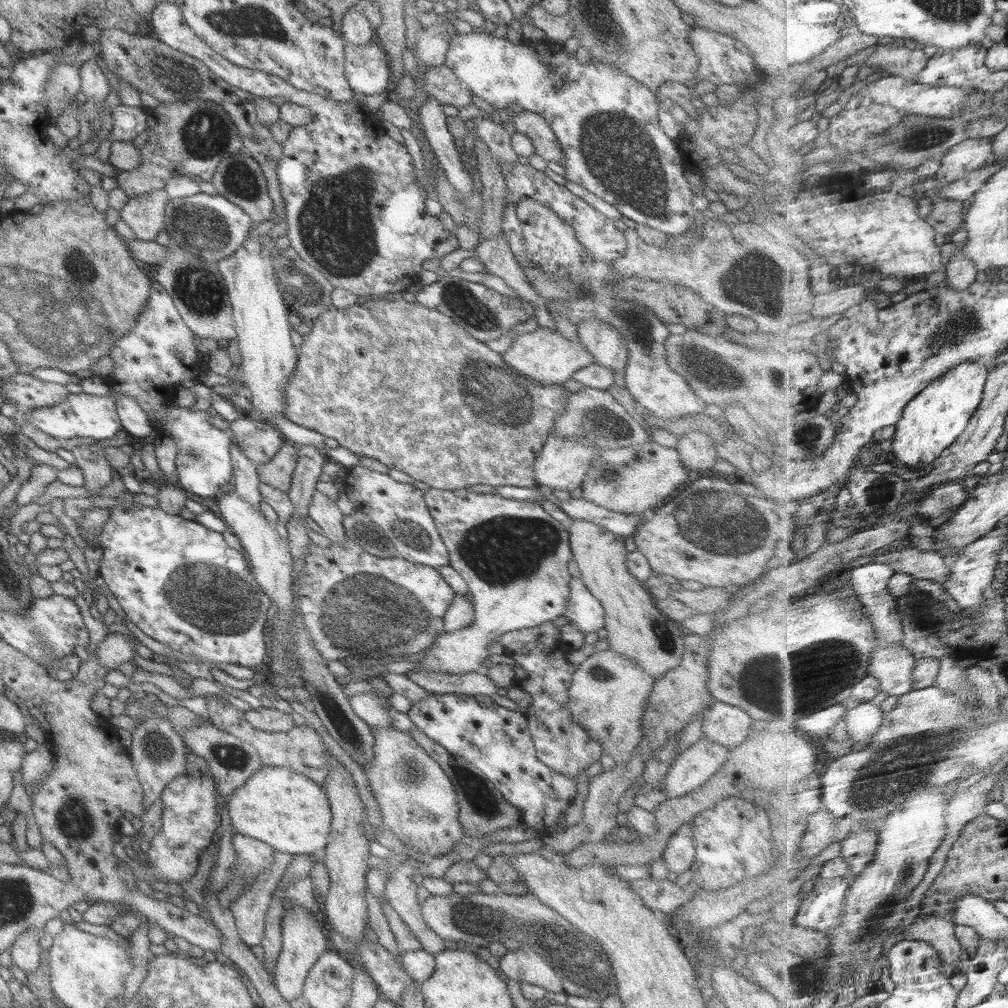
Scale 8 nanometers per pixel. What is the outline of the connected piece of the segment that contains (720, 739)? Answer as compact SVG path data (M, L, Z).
M712 701L702 714L702 737L727 750L741 744L748 737L751 717L736 706Z

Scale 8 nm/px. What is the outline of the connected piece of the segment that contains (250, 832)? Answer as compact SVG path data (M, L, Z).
M263 766L236 788L226 802L231 821L229 829L234 833L264 842L274 851L288 855L309 855L323 850L330 833L329 807L324 790L307 777L294 773L288 768Z

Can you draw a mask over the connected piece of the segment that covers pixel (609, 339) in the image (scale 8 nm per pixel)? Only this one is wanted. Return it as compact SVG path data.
M590 318L577 324L576 335L591 355L592 363L608 368L612 385L623 387L627 353L620 334L612 326Z

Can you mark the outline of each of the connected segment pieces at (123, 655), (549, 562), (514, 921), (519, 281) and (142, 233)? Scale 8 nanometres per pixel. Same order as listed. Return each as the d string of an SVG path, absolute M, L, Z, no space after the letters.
M107 633L93 651L96 659L109 671L121 662L128 662L139 641L121 633Z
M428 489L426 492L422 492L423 502L429 511L429 516L434 523L435 529L441 538L442 544L448 552L448 565L460 574L460 577L465 581L467 587L466 595L469 596L472 603L473 616L471 622L465 629L459 629L453 632L442 631L434 638L434 641L424 650L422 658L414 658L416 666L412 670L426 670L426 672L438 672L439 674L467 674L468 672L477 672L482 667L484 660L487 658L487 648L493 644L493 641L500 634L511 632L512 630L519 630L523 628L533 628L539 626L544 622L549 622L557 618L557 616L563 615L566 610L568 599L568 582L571 576L567 571L567 562L571 561L571 551L568 544L568 533L566 532L566 526L561 525L554 519L551 519L549 514L541 509L540 504L536 502L525 501L513 501L505 499L493 494L474 494L473 492L467 492L466 489L458 490L434 490Z
M471 893L461 896L431 896L420 903L420 915L427 929L446 941L479 947L488 943L502 943L515 938L521 946L529 946L547 960L560 978L563 995L603 1001L616 994L615 978L605 954L591 938L580 934L562 916L547 908L534 896Z
M502 234L494 239L479 239L471 257L483 264L484 273L499 278L501 282L517 293L520 300L525 300L531 304L537 327L555 330L555 323L553 323L553 319L551 319L544 304L545 300L537 296L528 285L522 268L514 259L506 238Z
M163 190L149 192L129 198L124 207L118 212L129 230L140 241L153 241L159 230L164 230L165 205L170 198Z

